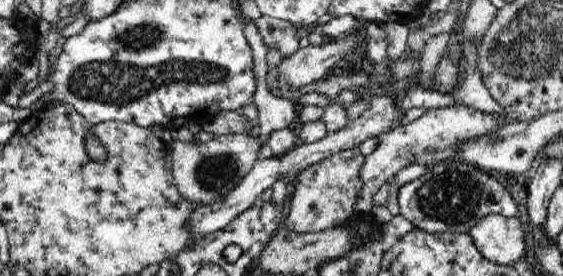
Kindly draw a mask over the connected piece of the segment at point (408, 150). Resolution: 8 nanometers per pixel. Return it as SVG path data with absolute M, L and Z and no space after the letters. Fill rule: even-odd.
M452 105L445 108L429 108L412 123L378 135L378 147L364 157L360 167L360 191L356 193L355 209L370 212L373 208L374 194L402 167L420 163L425 166L435 165L454 158L454 147L460 141L466 141L477 136L484 136L505 126L505 121L499 121L492 114L484 114L472 106Z

